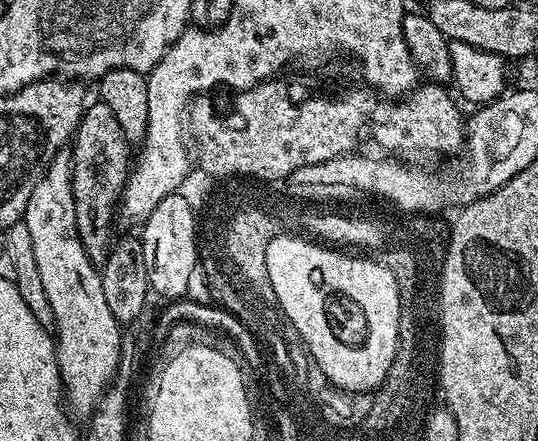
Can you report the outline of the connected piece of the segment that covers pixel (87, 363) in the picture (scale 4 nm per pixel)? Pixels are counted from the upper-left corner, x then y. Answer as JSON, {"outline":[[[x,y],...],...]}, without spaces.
{"outline":[[[70,151],[58,152],[33,186],[22,223],[29,226],[33,258],[37,258],[41,286],[45,286],[45,294],[53,310],[53,332],[57,337],[55,357],[59,363],[59,376],[63,379],[66,407],[74,415],[76,412],[84,418],[90,417],[119,368],[124,337],[119,334],[119,321],[113,318],[105,302],[100,269],[85,254],[85,246],[81,246],[81,238],[77,234]]]}

